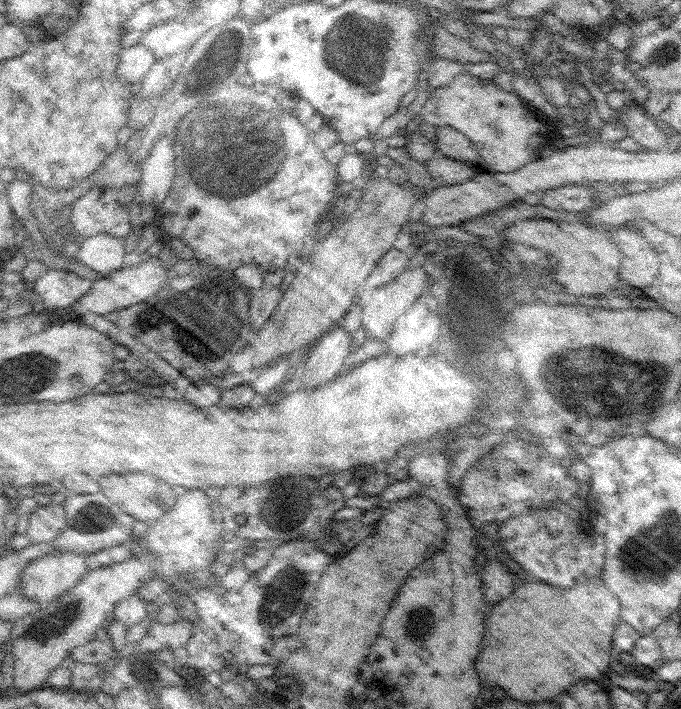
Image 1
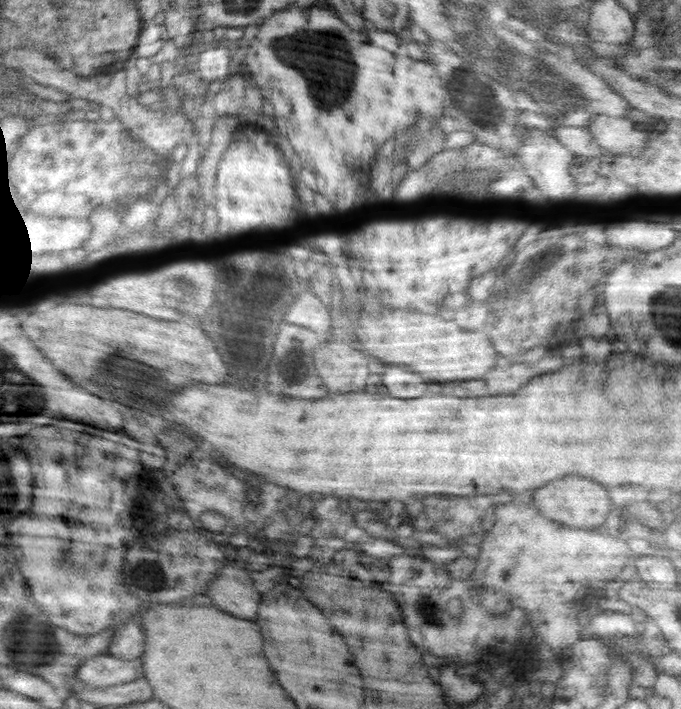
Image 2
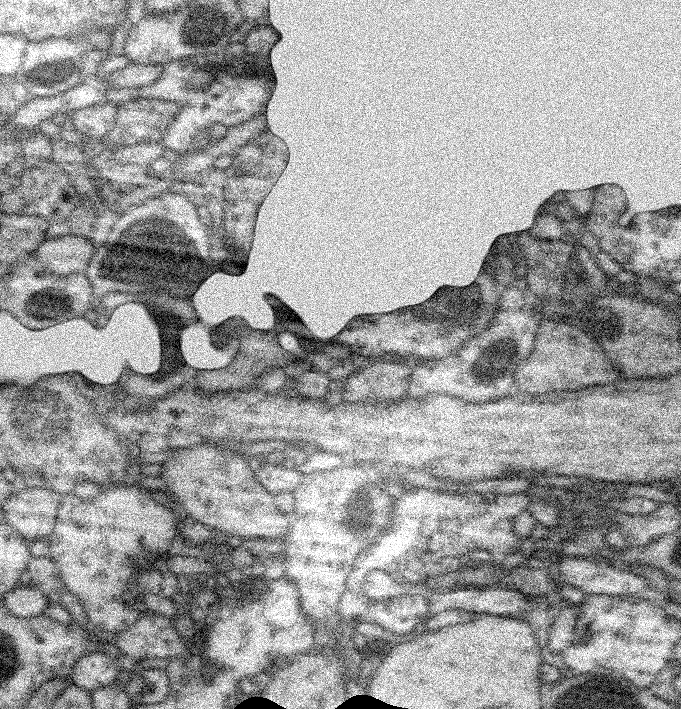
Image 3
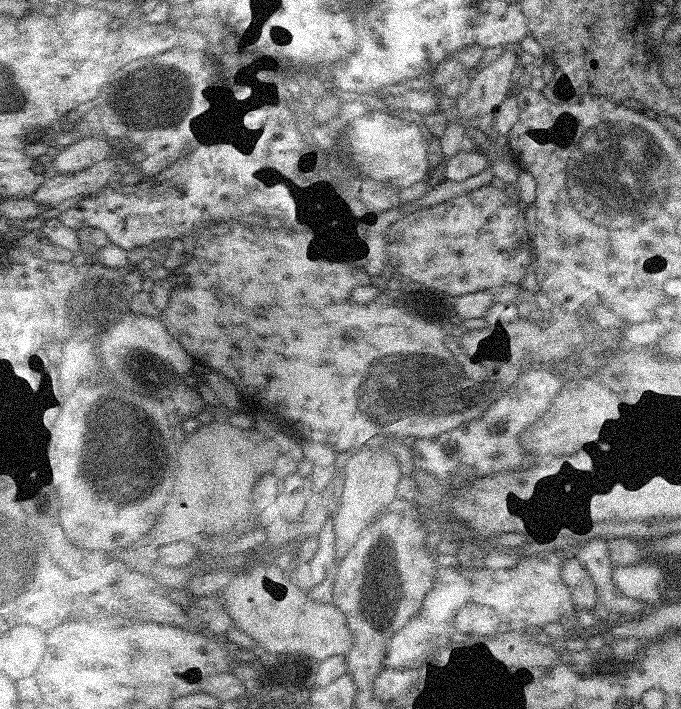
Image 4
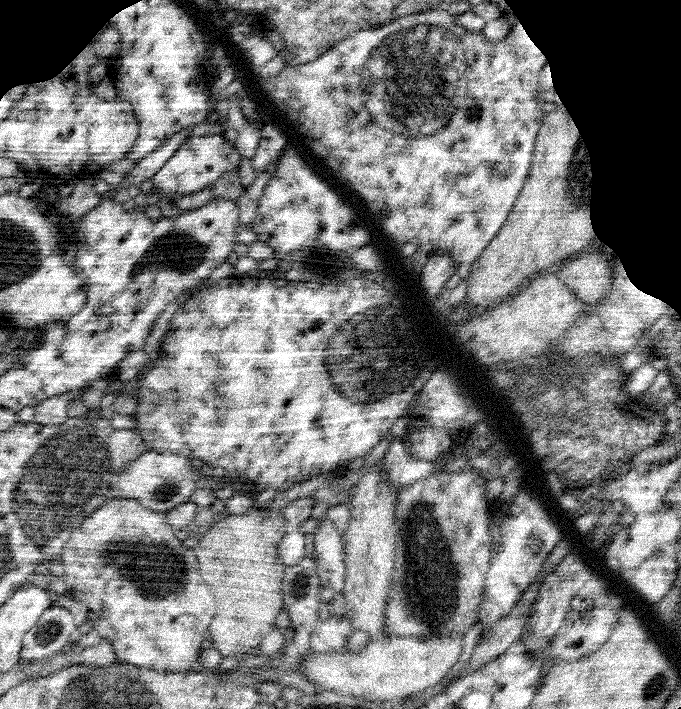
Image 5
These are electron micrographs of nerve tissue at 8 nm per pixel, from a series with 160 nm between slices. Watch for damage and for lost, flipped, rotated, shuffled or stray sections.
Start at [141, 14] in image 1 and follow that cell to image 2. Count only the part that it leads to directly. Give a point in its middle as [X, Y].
[642, 96]

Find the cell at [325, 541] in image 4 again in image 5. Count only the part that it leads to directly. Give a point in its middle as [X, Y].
[330, 635]

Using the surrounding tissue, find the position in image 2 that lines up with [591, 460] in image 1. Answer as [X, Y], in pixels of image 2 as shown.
[137, 455]

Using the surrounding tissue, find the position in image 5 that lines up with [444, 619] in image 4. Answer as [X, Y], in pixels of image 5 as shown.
[509, 572]

